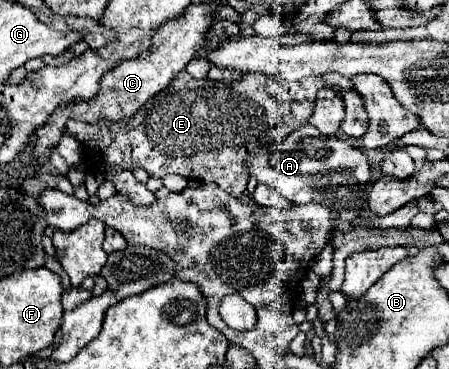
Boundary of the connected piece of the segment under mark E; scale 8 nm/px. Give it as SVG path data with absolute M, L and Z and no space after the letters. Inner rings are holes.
M183 70L173 78L173 92L157 94L135 116L119 122L101 118L95 124L67 120L67 130L77 138L101 144L105 156L83 156L95 174L105 162L129 170L141 166L157 178L179 174L219 184L225 192L241 196L249 182L243 166L245 156L259 146L283 140L301 124L307 124L317 86L325 86L323 76L315 76L313 84L313 76L297 82L279 82L269 76L249 74L239 82L225 84L209 78L197 80Z

